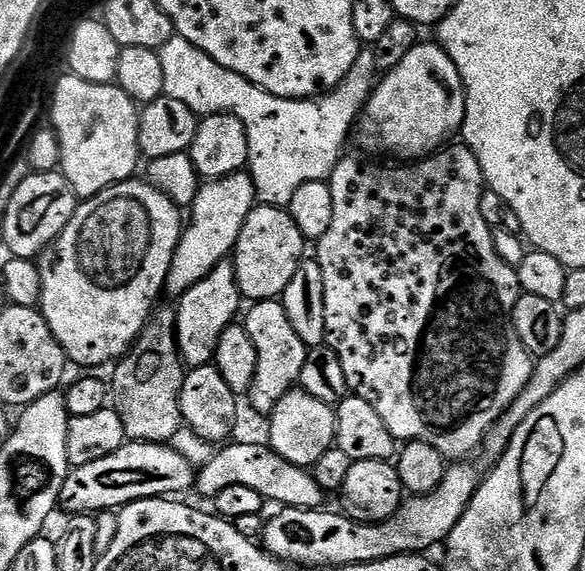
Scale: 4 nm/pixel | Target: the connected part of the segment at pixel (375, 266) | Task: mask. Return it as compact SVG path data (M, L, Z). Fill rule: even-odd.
M448 144L414 163L387 163L378 165L367 157L340 157L337 167L331 173L329 184L333 195L333 223L329 231L321 235L314 246L314 260L321 267L323 298L325 299L325 331L328 345L341 359L345 370L347 388L354 396L365 399L381 415L385 427L389 427L396 442L420 441L429 443L444 459L467 459L475 448L482 446L489 432L505 415L505 411L518 399L529 383L535 370L531 353L521 343L511 322L513 307L519 294L519 275L512 266L505 264L497 255L491 238L493 230L481 219L481 199L485 192L483 172L477 163L477 155L466 144Z

